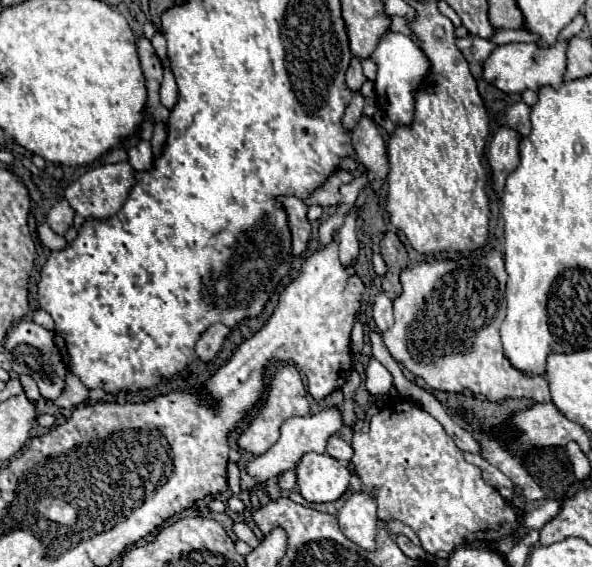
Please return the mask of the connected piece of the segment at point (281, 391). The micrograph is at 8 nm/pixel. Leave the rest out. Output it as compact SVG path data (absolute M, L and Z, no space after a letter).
M283 364L273 372L265 404L261 406L259 414L251 420L251 424L243 430L243 434L237 438L237 446L245 452L255 454L255 456L265 454L277 442L279 426L283 420L287 420L291 416L307 416L307 414L309 414L309 402L307 402L307 392L305 392L305 386L301 382L301 376L295 370L295 366Z

